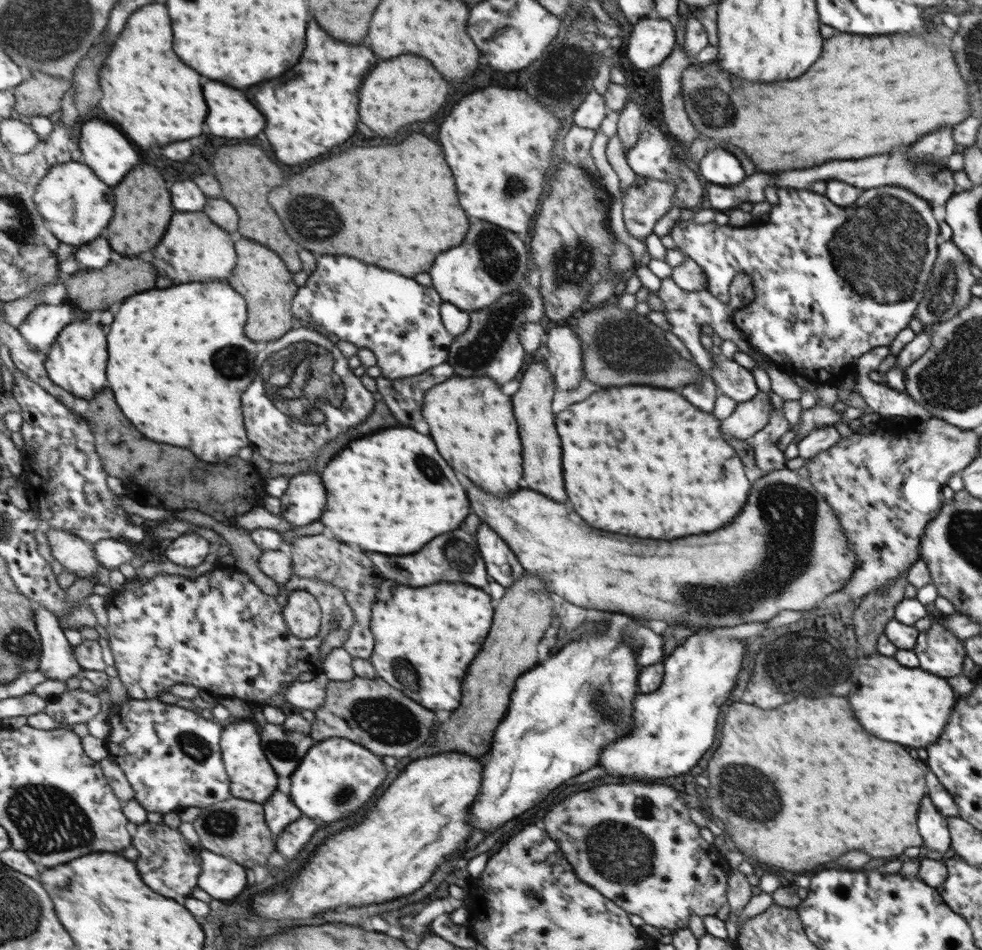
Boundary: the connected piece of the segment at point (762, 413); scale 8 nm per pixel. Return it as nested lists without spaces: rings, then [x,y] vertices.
[[[757,391],[753,398],[737,403],[734,411],[721,421],[721,432],[729,438],[746,440],[761,430],[769,420],[771,401],[765,392]]]

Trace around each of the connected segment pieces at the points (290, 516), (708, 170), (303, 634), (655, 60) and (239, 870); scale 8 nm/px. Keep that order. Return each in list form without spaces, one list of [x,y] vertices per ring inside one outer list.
[[[305,471],[290,478],[287,492],[280,498],[280,515],[293,526],[307,526],[320,520],[327,506],[327,490],[319,472]]]
[[[710,149],[698,160],[696,172],[707,183],[719,186],[731,186],[745,178],[743,168],[735,156],[725,150]]]
[[[294,590],[288,596],[284,617],[289,630],[299,638],[313,638],[321,624],[320,602],[306,590]]]
[[[645,16],[632,25],[625,56],[635,68],[649,70],[661,64],[671,54],[673,46],[676,46],[676,38],[667,19]]]
[[[205,849],[201,855],[205,868],[200,874],[201,888],[205,888],[213,900],[235,900],[248,885],[245,866],[216,851]]]

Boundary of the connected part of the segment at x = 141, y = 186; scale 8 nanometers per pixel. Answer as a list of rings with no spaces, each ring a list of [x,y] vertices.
[[[141,164],[137,166],[117,188],[117,216],[113,218],[113,224],[109,224],[109,242],[113,244],[113,250],[127,257],[136,256],[141,252],[151,250],[152,246],[161,243],[165,237],[167,226],[172,223],[173,202],[171,194],[167,190],[165,178],[157,166]]]

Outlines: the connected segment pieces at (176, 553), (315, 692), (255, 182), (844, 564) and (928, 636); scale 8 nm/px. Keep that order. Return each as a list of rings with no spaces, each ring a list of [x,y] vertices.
[[[185,532],[163,550],[168,560],[184,567],[203,564],[211,552],[211,541],[197,532]]]
[[[320,672],[311,681],[294,683],[285,693],[285,699],[297,709],[309,710],[315,714],[325,705],[329,682],[325,673]]]
[[[223,146],[215,160],[217,178],[223,184],[223,196],[239,210],[243,220],[239,220],[238,236],[242,236],[268,246],[283,258],[291,273],[303,271],[304,262],[300,258],[297,242],[287,234],[279,214],[269,204],[269,192],[283,184],[283,170],[261,146]]]
[[[787,468],[772,470],[771,473],[758,476],[758,480],[753,482],[752,491],[749,492],[749,504],[741,510],[741,516],[733,520],[733,524],[727,524],[725,530],[719,528],[717,532],[705,534],[705,536],[685,536],[681,540],[669,540],[661,544],[659,540],[637,540],[629,536],[617,536],[609,532],[601,532],[595,528],[589,528],[577,514],[569,512],[563,504],[555,504],[553,500],[541,496],[541,493],[533,489],[521,488],[520,491],[513,491],[506,497],[495,498],[491,494],[485,494],[479,490],[475,484],[465,482],[465,492],[469,492],[469,504],[473,504],[473,512],[478,516],[481,523],[489,525],[501,540],[505,541],[510,549],[515,553],[516,559],[524,567],[526,572],[533,576],[540,577],[547,587],[565,598],[567,602],[580,606],[581,608],[593,608],[602,610],[606,614],[611,612],[626,614],[630,617],[645,618],[645,620],[661,620],[667,624],[668,630],[675,626],[682,626],[682,622],[691,624],[699,628],[718,627],[718,626],[737,626],[737,624],[749,624],[749,622],[768,622],[771,623],[773,616],[777,616],[781,610],[809,610],[815,608],[824,598],[835,591],[839,591],[848,582],[859,566],[856,560],[856,553],[852,552],[851,545],[846,541],[846,535],[841,531],[839,520],[836,520],[835,513],[832,512],[831,505],[815,491],[814,485],[808,479],[801,479],[797,472]]]
[[[931,621],[929,629],[918,632],[912,650],[920,669],[948,679],[961,672],[963,656],[966,655],[962,644],[955,633]]]

